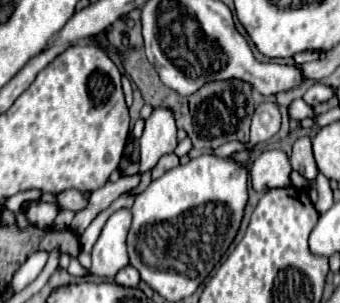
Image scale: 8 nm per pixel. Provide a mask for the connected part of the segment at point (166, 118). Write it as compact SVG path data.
M155 108L153 114L145 120L145 132L139 140L141 160L139 174L151 170L157 160L165 154L171 154L177 146L177 126L171 110Z

